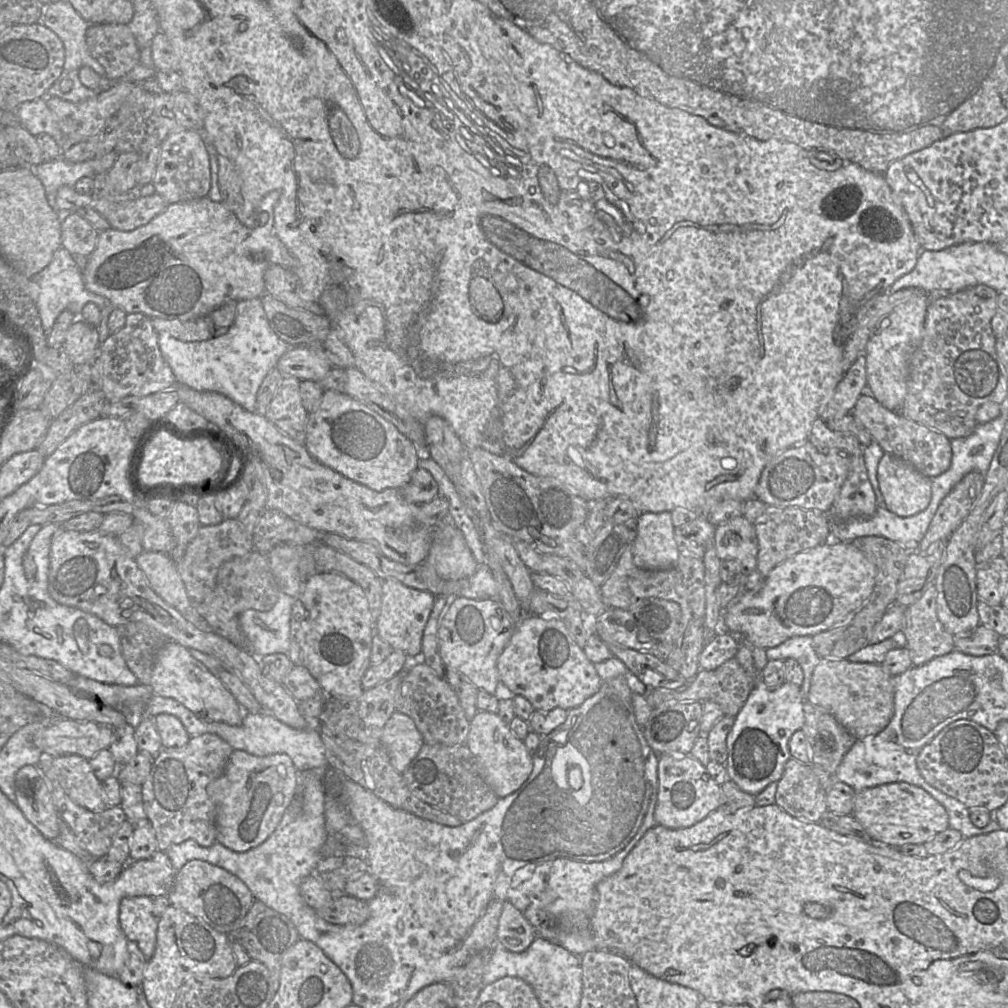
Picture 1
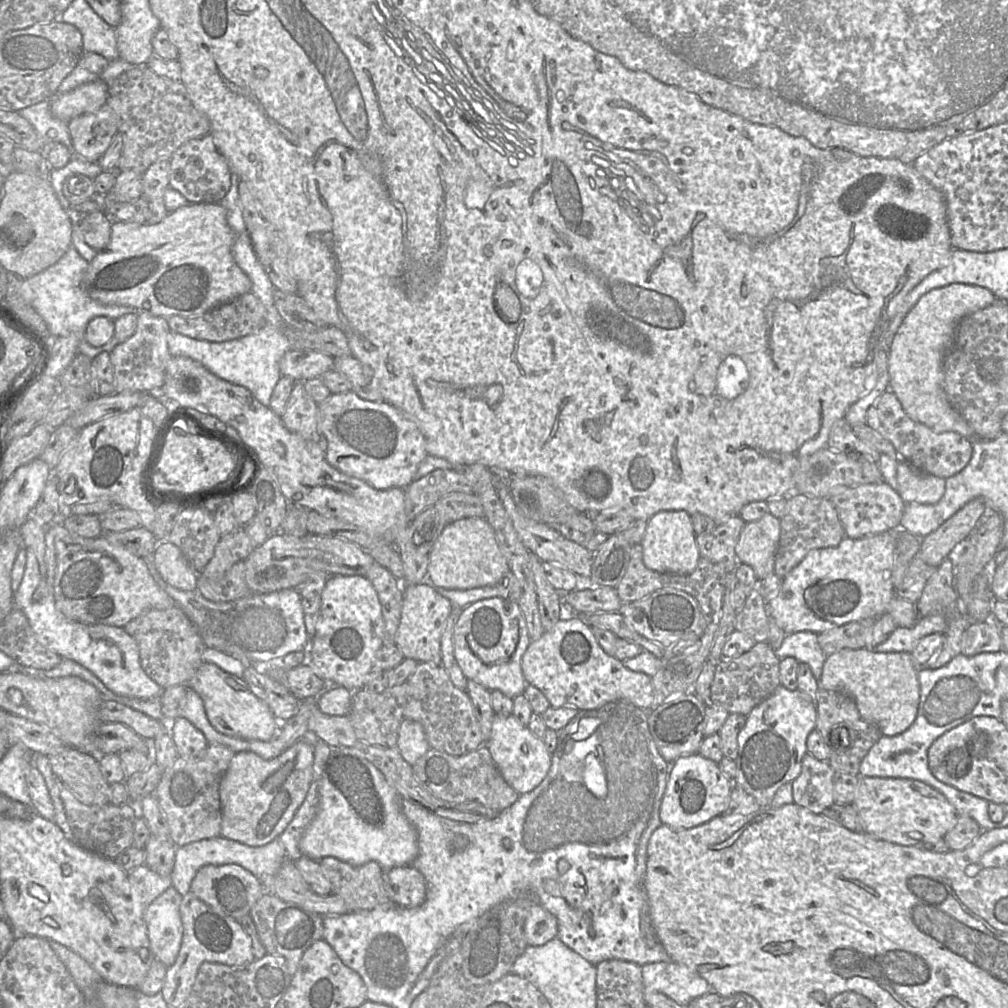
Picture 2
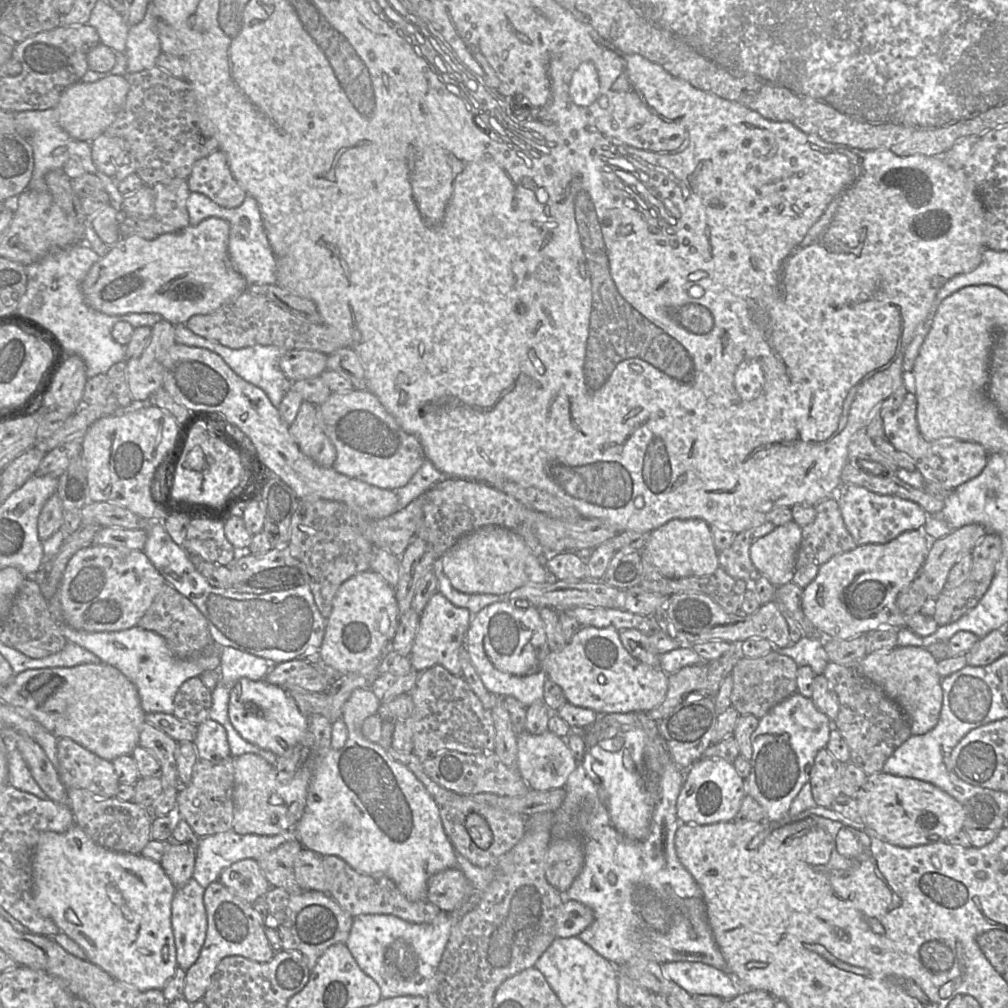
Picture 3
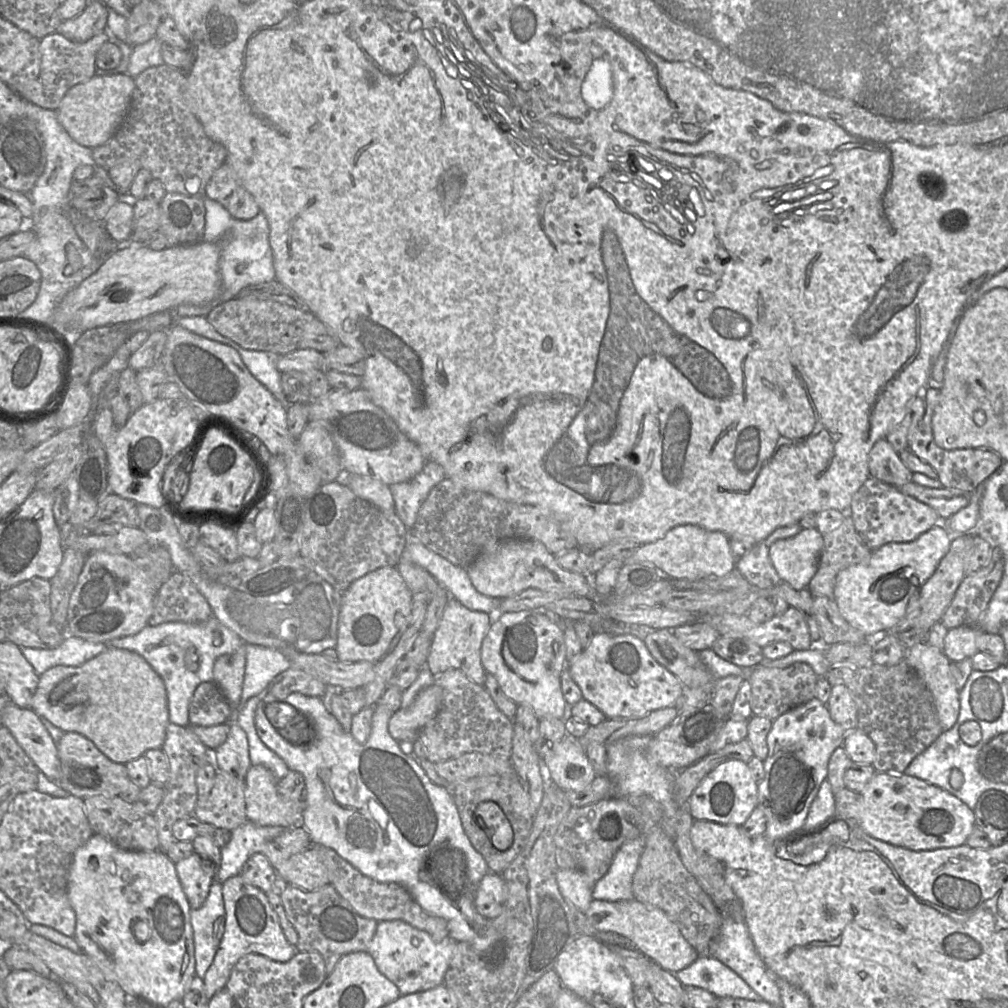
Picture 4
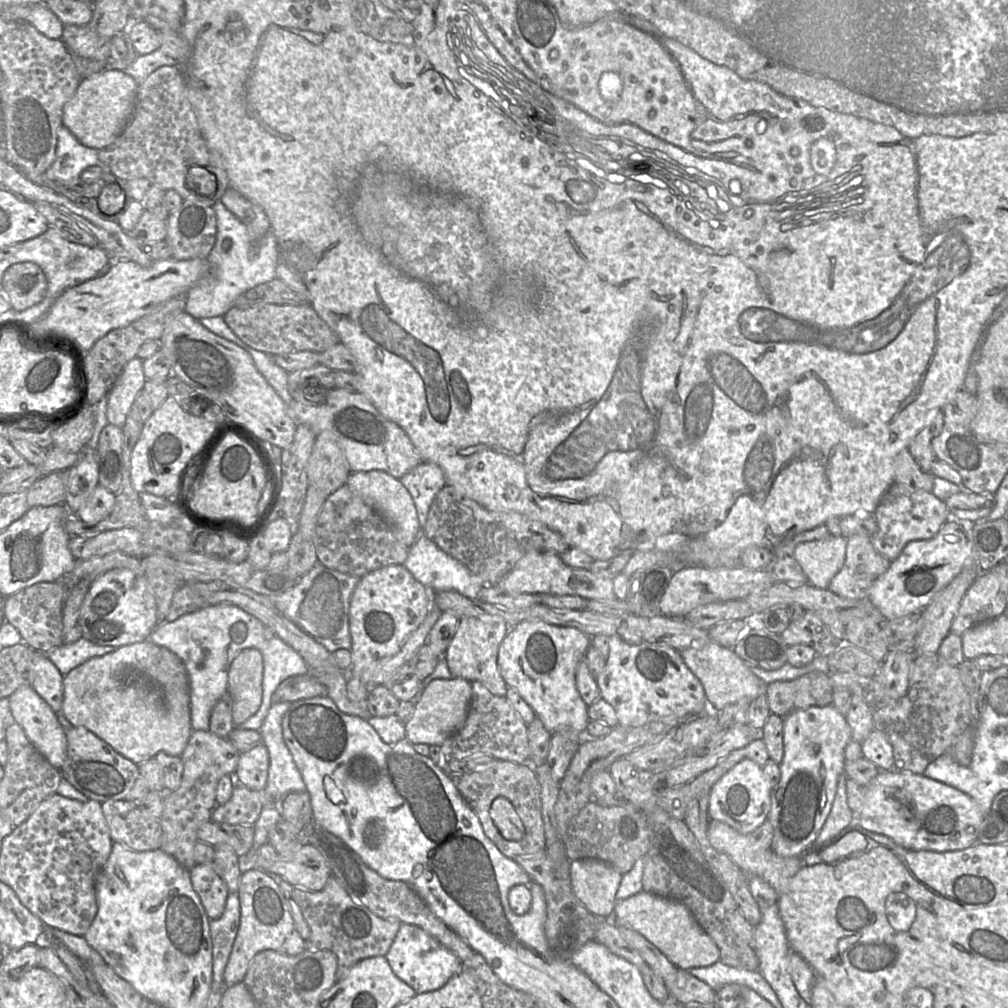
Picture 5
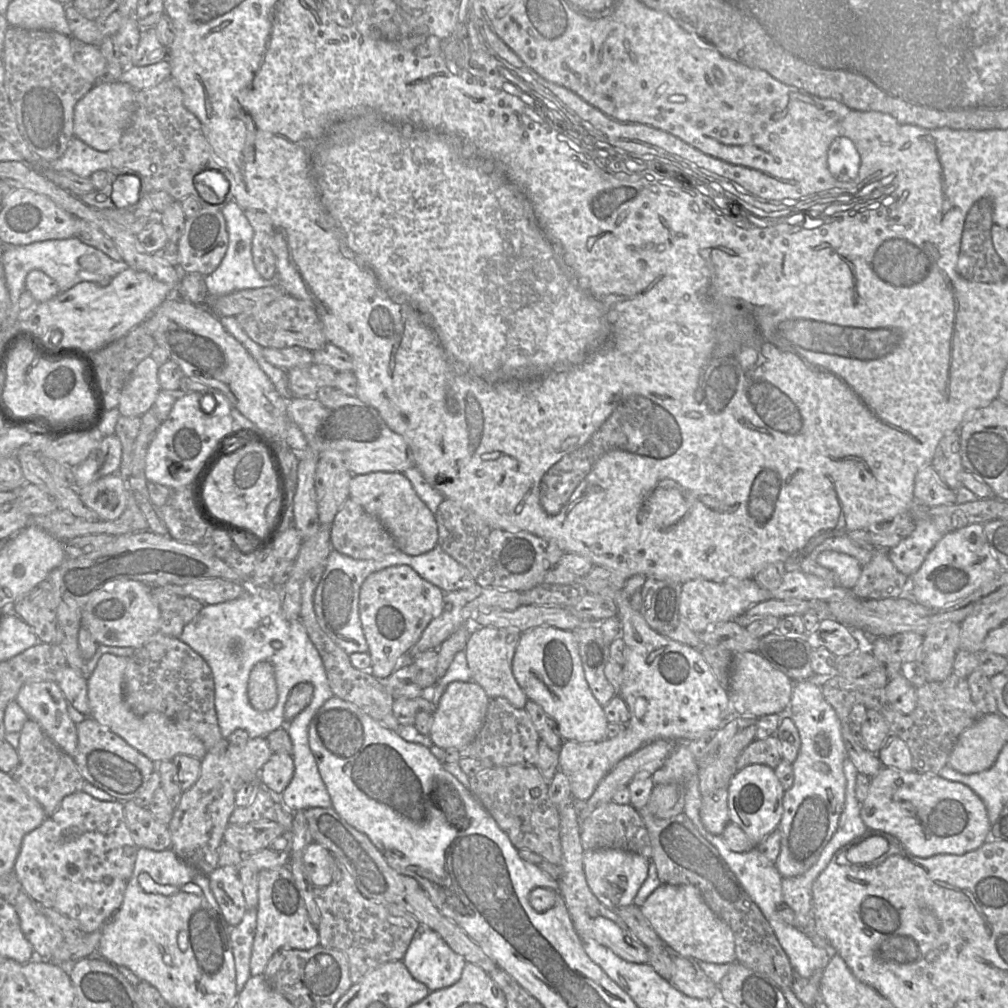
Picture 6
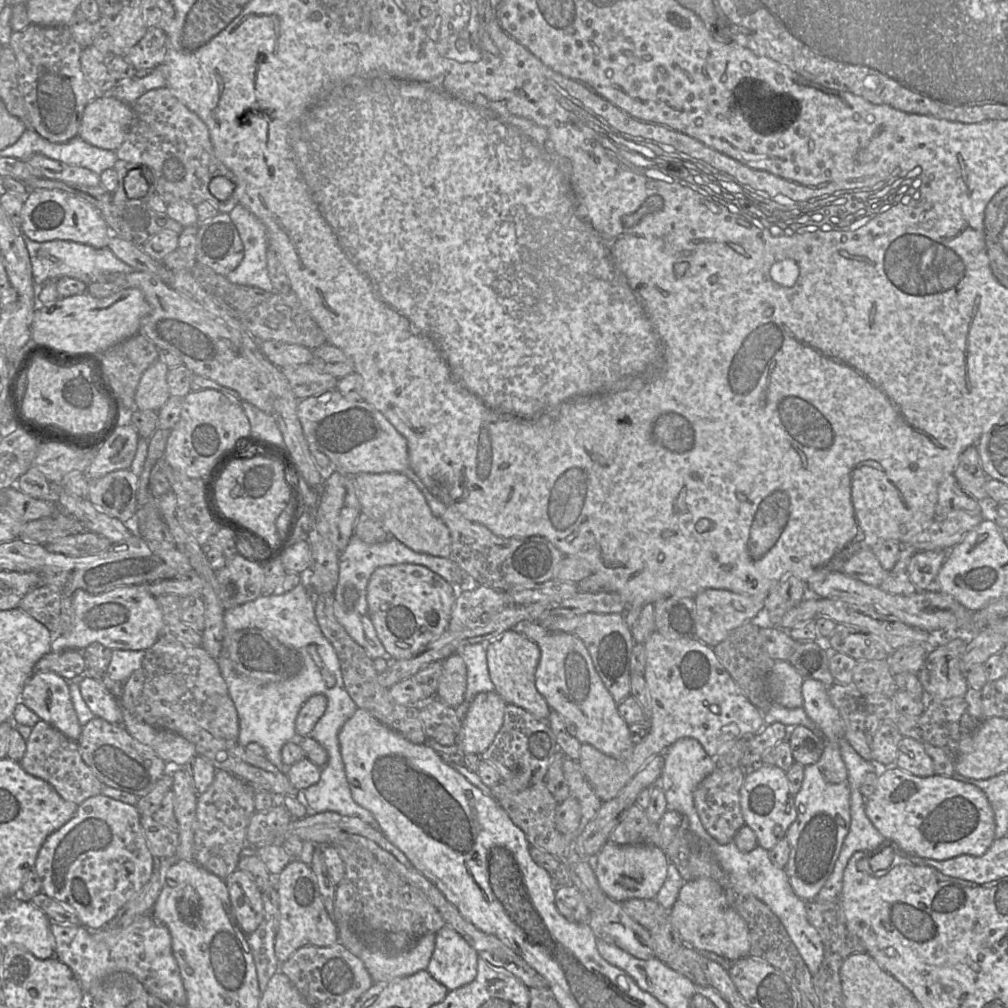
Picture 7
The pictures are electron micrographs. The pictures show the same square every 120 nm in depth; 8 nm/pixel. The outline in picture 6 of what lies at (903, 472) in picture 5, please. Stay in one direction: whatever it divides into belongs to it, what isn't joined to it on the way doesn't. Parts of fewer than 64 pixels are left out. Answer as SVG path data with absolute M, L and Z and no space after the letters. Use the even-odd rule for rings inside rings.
M931 465L923 467L916 474L914 496L928 507L957 503L955 491L942 481Z

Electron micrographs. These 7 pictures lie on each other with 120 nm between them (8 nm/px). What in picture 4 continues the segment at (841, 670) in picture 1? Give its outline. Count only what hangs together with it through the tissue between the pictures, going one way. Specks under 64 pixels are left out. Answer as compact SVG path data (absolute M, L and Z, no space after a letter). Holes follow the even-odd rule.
M925 641L908 645L903 661L930 690L942 730L952 728L959 714L959 690L949 669L951 661L942 650Z

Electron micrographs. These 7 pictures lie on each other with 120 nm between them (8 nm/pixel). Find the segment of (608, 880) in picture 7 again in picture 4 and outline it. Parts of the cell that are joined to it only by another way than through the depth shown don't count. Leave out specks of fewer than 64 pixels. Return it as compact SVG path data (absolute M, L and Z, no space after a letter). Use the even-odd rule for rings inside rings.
M559 869L557 872L557 883L561 894L583 913L594 900L592 890L595 882L587 874L578 870Z

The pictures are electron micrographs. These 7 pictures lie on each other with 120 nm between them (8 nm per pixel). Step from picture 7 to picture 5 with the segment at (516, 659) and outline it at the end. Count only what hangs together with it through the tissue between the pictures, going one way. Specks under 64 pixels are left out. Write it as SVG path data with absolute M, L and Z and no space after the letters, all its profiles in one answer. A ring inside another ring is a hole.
M499 616L481 619L475 617L461 618L456 633L443 656L453 678L479 682L493 695L505 697L508 685L501 676L497 658L499 646L510 628Z

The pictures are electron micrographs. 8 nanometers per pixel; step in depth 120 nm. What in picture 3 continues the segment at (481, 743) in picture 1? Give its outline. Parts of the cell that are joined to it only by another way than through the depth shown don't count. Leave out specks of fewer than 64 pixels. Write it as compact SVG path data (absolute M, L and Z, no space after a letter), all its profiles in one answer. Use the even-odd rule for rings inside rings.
M524 730L518 734L517 745L517 771L531 790L562 789L569 775L578 766L578 761L566 741L549 731L544 734L534 735Z

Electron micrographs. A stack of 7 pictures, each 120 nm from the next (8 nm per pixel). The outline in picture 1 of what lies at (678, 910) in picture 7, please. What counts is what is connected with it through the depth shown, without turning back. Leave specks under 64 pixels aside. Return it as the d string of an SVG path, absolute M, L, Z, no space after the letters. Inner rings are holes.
M504 902L496 932L498 944L508 951L522 952L536 938L535 928L524 913L516 909L510 902Z

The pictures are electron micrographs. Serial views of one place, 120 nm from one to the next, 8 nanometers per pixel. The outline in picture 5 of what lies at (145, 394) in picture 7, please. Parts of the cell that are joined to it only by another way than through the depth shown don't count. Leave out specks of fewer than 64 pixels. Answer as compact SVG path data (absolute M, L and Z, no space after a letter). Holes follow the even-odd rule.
M133 358L124 367L107 395L107 420L109 424L123 427L132 404L146 383L143 360Z

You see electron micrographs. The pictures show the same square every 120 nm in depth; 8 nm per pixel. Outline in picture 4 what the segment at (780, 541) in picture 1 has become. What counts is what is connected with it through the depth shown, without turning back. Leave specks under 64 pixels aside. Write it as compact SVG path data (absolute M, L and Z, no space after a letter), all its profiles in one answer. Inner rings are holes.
M849 516L836 529L824 534L823 541L817 571L807 589L814 596L832 598L838 573L867 560L872 551L861 540Z

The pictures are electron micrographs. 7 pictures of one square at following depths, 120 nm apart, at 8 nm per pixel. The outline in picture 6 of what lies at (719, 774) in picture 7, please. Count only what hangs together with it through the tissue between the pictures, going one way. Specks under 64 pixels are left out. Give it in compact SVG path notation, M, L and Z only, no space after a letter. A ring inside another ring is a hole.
M727 787L702 797L700 817L704 827L710 833L721 836L727 824L730 823Z

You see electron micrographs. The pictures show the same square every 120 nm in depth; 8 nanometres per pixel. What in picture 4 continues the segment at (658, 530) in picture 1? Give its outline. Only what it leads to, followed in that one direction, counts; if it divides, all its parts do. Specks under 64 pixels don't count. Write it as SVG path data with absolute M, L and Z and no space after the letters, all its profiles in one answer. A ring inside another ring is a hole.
M679 525L655 542L641 545L622 565L651 563L670 579L696 581L708 577L723 577L735 569L729 537L719 531L708 531L696 525Z

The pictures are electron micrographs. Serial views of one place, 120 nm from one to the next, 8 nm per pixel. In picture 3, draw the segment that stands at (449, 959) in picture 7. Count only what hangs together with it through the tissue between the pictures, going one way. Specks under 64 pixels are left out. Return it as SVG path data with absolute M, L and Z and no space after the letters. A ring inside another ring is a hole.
M448 913L439 922L417 924L393 915L360 915L353 918L345 945L360 969L378 984L383 999L426 997L434 988L435 975L451 930L460 917L457 913Z

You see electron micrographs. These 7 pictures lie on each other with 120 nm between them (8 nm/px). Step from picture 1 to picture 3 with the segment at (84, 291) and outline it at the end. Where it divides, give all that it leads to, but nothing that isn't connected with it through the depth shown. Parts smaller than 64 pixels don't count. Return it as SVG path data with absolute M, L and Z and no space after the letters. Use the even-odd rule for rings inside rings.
M80 242L53 250L38 262L26 266L27 289L15 311L36 320L53 332L63 345L66 355L80 356L85 363L87 379L107 374L112 365L125 359L126 346L117 343L111 335L117 322L127 322L134 328L152 328L162 320L155 313L109 316L92 309L84 299L81 284L100 258L86 243Z

